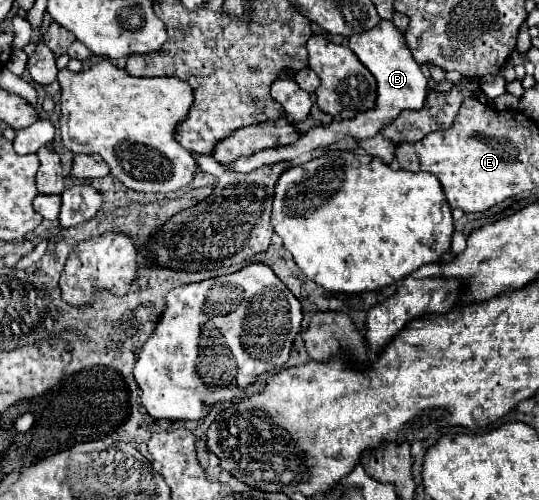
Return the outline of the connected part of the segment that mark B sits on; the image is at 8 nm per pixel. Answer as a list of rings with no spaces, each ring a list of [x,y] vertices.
[[[381,19],[379,25],[375,25],[369,31],[361,31],[357,35],[349,37],[349,49],[359,57],[359,61],[371,71],[371,75],[377,81],[377,101],[375,107],[369,111],[361,111],[359,115],[355,115],[353,119],[333,119],[329,125],[323,127],[313,127],[309,129],[297,143],[291,145],[283,145],[283,147],[273,147],[273,149],[263,149],[257,151],[249,157],[239,157],[237,161],[225,165],[229,171],[239,171],[239,173],[251,173],[259,167],[265,165],[275,165],[275,163],[293,163],[293,165],[301,165],[313,157],[323,155],[329,145],[341,141],[343,137],[353,137],[353,139],[369,139],[375,137],[383,127],[387,127],[389,123],[395,121],[395,117],[401,111],[407,109],[421,109],[427,97],[427,77],[421,73],[419,65],[415,63],[405,35],[393,25],[393,21]]]

